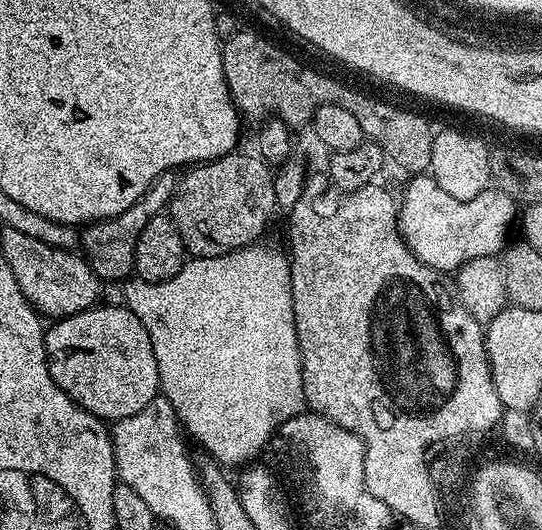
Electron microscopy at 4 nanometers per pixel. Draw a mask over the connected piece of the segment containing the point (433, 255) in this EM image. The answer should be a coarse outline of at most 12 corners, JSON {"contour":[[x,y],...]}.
{"contour":[[414,175],[398,229],[428,267],[507,248],[520,209],[491,187],[452,199]]}

